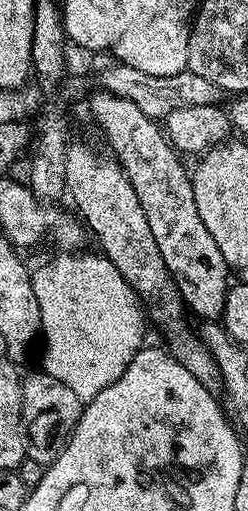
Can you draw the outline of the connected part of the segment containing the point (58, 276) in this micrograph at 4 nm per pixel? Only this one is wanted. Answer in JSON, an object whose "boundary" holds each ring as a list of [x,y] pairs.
{"boundary":[[[97,258],[96,282],[88,278],[87,272],[78,263],[72,262],[69,266],[42,267],[41,279],[39,278],[42,284],[36,288],[42,343],[44,342],[43,369],[50,376],[54,376],[54,380],[62,380],[62,384],[66,384],[66,388],[70,388],[70,392],[74,392],[74,396],[82,400],[98,396],[102,388],[117,382],[122,372],[126,372],[130,360],[134,360],[136,353],[145,345],[144,322],[140,319],[142,306],[136,291],[108,258]]]}

